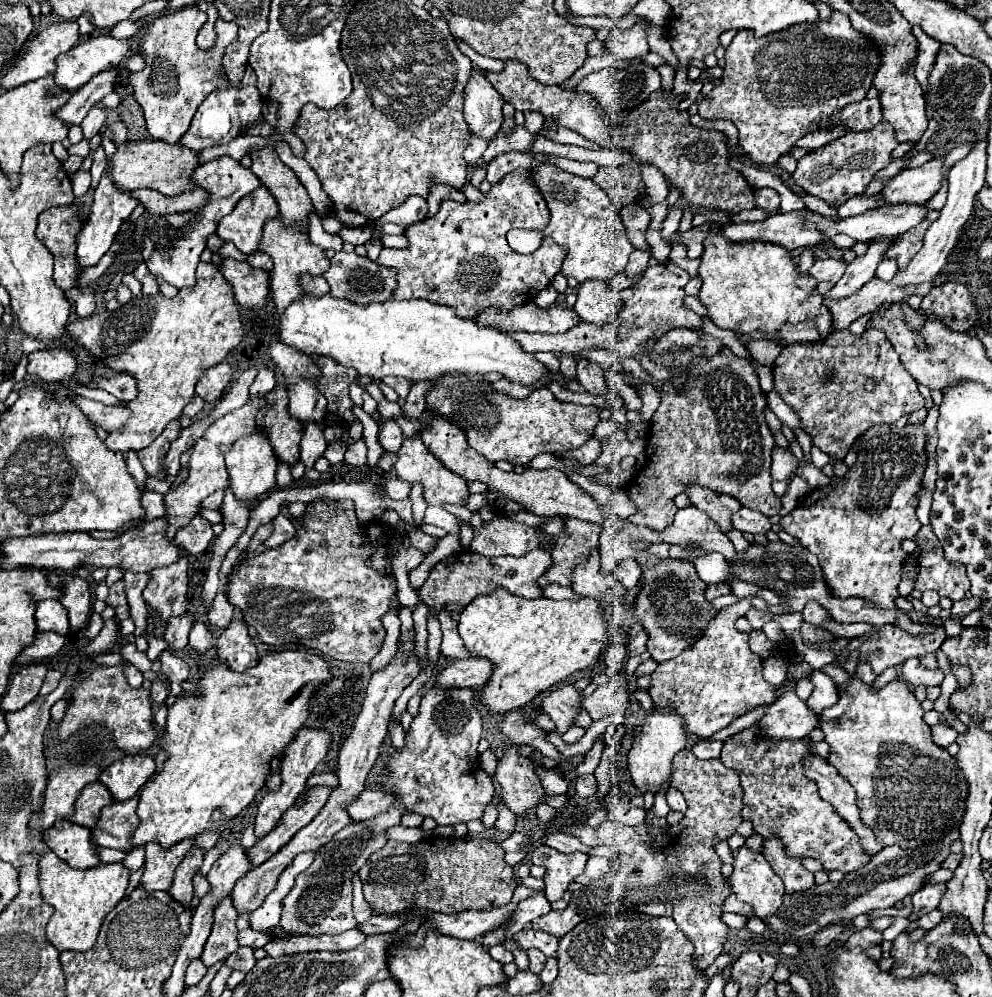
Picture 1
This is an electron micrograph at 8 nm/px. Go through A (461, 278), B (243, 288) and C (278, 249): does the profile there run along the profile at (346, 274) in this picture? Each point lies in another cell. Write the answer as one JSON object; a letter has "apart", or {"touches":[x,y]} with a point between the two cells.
{"A":{"touches":[395,275]},"B":"apart","C":{"touches":[327,268]}}

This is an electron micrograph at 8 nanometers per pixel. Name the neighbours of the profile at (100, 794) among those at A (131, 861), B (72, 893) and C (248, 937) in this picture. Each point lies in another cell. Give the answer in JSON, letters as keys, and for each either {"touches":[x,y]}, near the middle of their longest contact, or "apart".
{"A":"apart","B":"apart","C":"apart"}

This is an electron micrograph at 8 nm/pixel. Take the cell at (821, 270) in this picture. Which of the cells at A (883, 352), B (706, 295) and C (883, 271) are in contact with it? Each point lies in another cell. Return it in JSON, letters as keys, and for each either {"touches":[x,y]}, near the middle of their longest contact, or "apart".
{"A":"apart","B":{"touches":[812,277]},"C":"apart"}

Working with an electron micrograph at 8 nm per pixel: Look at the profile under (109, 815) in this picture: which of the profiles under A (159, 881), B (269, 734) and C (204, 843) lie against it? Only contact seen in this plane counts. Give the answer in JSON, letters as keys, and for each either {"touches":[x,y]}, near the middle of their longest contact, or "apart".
{"A":"apart","B":{"touches":[138,823]},"C":"apart"}

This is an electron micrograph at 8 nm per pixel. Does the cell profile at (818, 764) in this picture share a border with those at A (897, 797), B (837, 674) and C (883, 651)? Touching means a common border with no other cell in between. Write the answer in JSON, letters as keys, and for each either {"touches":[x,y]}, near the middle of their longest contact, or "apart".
{"A":{"touches":[856,802]},"B":"apart","C":"apart"}

